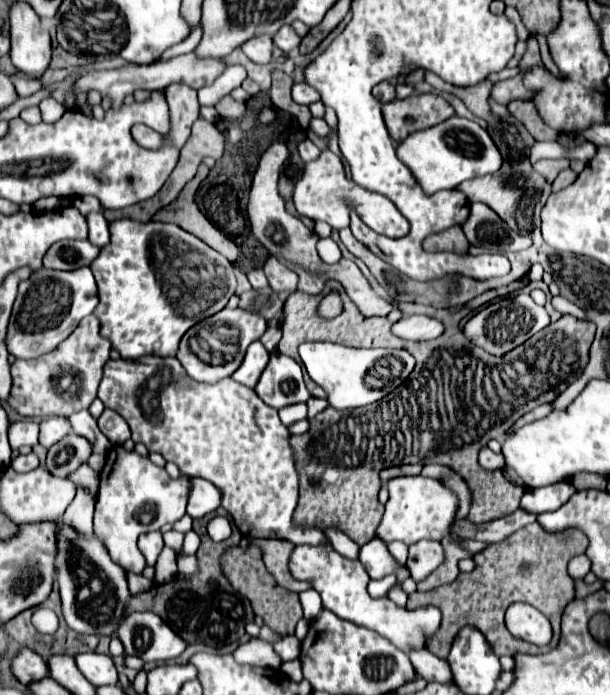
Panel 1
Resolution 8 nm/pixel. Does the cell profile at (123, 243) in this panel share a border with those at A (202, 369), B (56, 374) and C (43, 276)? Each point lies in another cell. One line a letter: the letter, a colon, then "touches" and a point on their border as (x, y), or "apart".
A: touches (189, 329)
B: touches (100, 328)
C: touches (97, 288)

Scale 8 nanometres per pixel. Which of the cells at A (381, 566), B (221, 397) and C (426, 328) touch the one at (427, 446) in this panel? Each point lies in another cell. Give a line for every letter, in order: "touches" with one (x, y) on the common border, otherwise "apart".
A: touches (369, 541)
B: touches (298, 489)
C: touches (431, 339)

